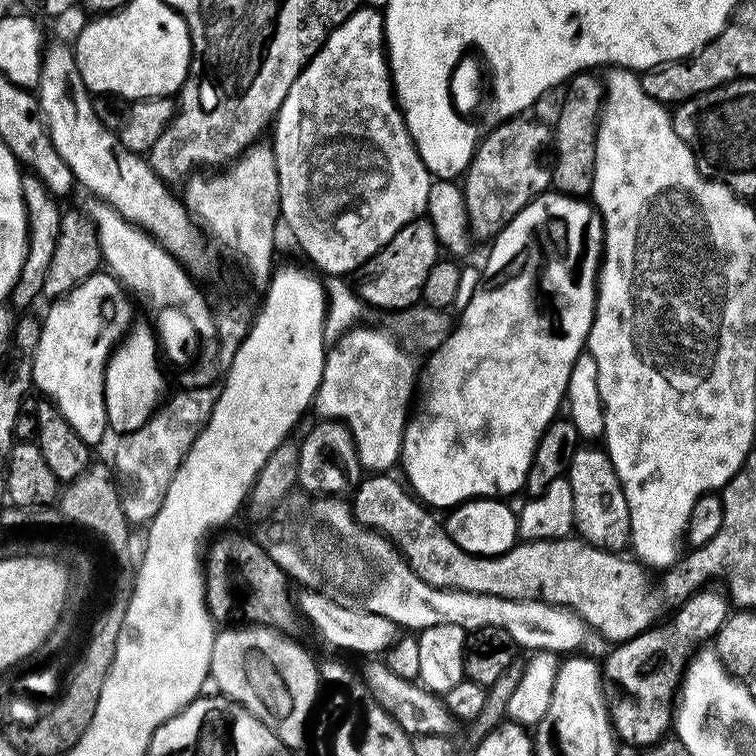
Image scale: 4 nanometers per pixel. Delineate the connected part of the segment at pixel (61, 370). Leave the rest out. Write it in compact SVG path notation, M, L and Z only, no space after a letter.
M99 270L93 273L92 276L86 278L80 285L74 286L65 296L60 299L53 299L48 304L48 313L42 316L42 323L40 326L40 337L38 338L38 346L34 354L34 378L32 383L35 391L41 392L41 397L47 398L51 403L55 404L57 410L62 414L62 418L71 426L78 434L78 438L82 438L85 444L95 446L104 435L109 435L110 429L108 426L108 419L106 418L106 398L104 397L104 371L108 365L108 358L112 355L114 349L123 341L126 333L133 327L134 319L132 320L132 304L129 293L126 291L123 284L121 284L115 276L109 274L107 271Z

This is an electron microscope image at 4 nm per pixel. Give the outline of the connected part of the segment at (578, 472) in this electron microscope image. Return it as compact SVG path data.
M600 446L577 448L574 458L568 463L566 475L570 482L570 490L574 490L574 532L579 539L593 544L596 548L620 554L629 547L632 538L630 506L626 502L624 487L607 451L603 447L596 447Z

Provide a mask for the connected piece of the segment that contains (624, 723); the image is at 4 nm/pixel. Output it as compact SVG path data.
M712 586L703 590L693 592L687 600L679 605L680 608L673 618L672 624L665 628L653 626L642 634L627 640L625 644L615 645L611 649L605 660L602 660L602 675L607 687L616 696L620 696L610 704L610 719L612 721L612 731L616 733L621 741L633 744L636 748L647 750L659 740L665 739L669 735L670 725L673 723L674 701L678 696L678 689L681 687L682 677L685 675L685 668L688 665L689 657L692 656L697 646L711 641L715 637L716 631L726 622L730 615L730 600L723 591L715 592Z

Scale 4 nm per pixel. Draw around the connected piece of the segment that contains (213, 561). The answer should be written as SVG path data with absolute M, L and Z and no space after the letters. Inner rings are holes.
M223 536L213 539L206 552L204 603L213 621L244 621L252 626L288 630L298 620L294 596L288 593L289 576L270 558L263 543L255 544L240 536Z

